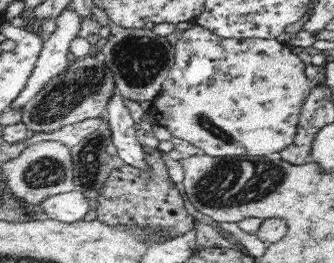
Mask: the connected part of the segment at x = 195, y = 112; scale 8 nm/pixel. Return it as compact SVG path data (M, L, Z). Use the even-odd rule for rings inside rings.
M195 24L191 28L185 30L181 37L174 45L174 65L169 68L168 77L165 79L161 93L152 101L149 109L150 117L159 126L167 128L171 136L184 140L191 145L201 149L201 151L211 157L233 157L233 155L271 155L283 151L289 145L293 144L296 137L298 117L301 109L305 104L307 95L311 92L314 81L310 81L305 76L305 68L307 65L299 58L297 54L293 54L289 44L277 42L275 39L225 39L214 34L212 31Z

